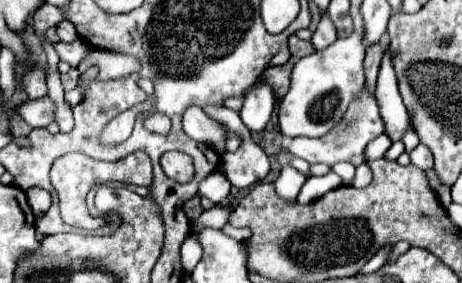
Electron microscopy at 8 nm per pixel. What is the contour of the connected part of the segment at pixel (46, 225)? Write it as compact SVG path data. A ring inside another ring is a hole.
M52 203L52 207L46 211L46 215L42 219L36 219L36 231L38 233L68 233L68 231L76 231L76 229L64 225L56 203Z

